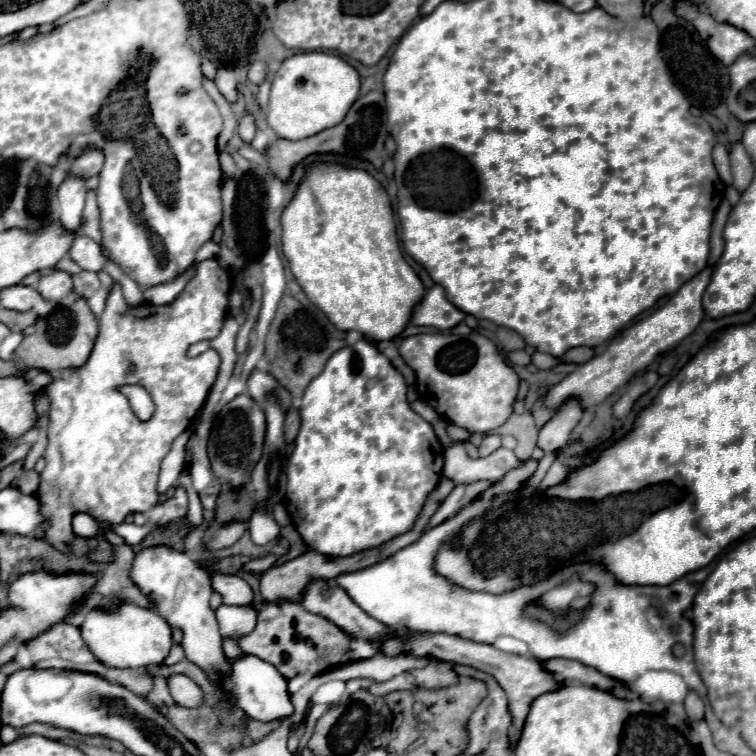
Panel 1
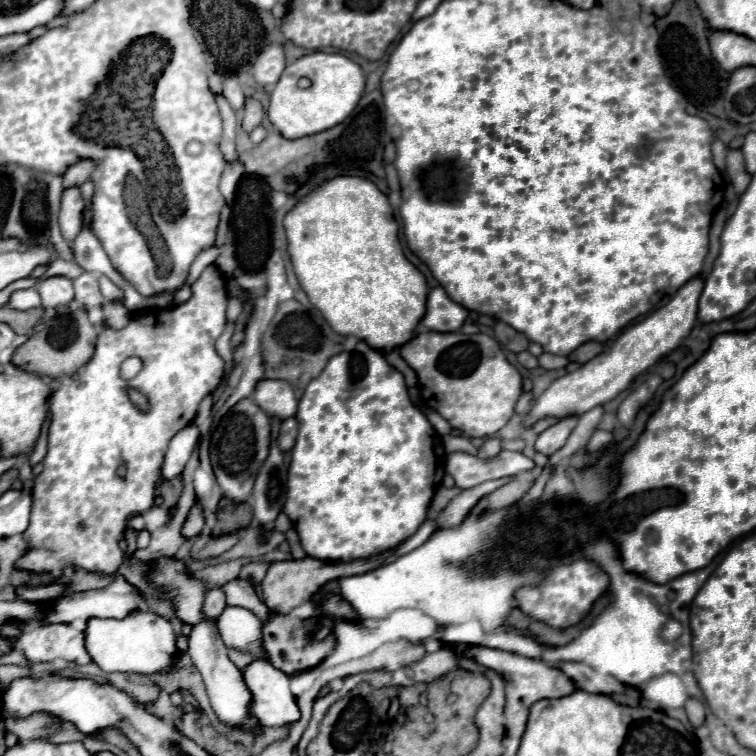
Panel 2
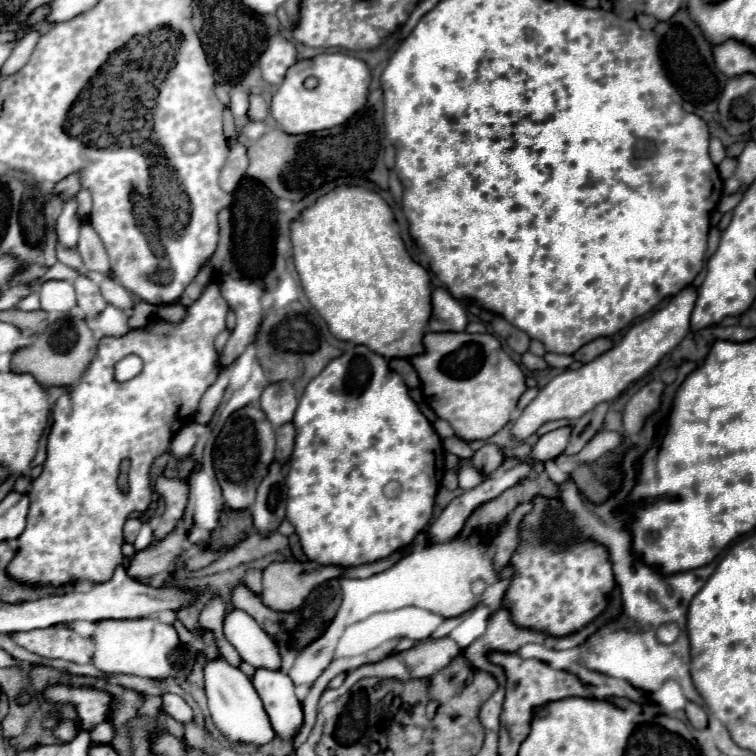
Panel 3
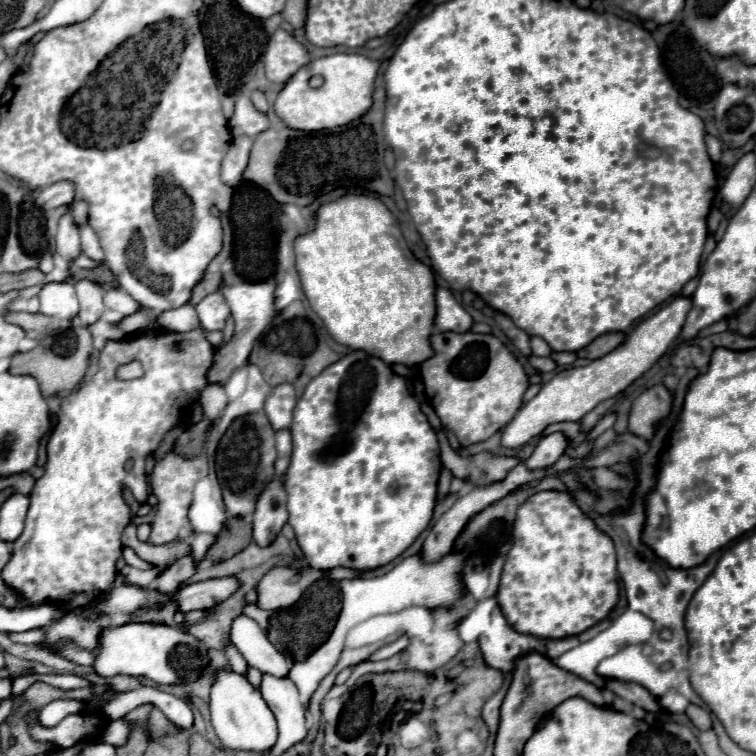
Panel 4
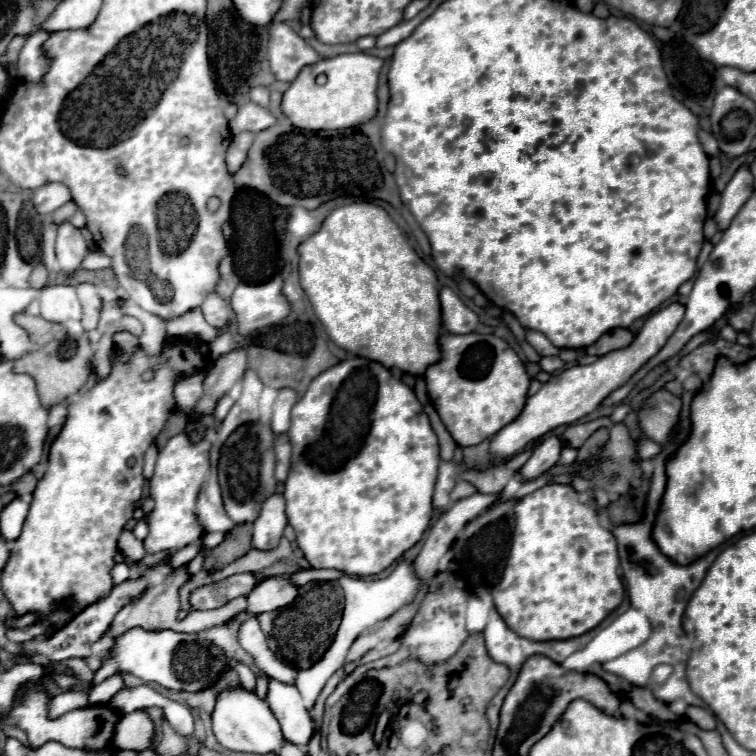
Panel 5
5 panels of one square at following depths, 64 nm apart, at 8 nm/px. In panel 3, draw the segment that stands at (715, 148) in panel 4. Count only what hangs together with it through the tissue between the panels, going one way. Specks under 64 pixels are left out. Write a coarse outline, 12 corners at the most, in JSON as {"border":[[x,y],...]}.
{"border":[[710,138],[710,158],[720,164],[726,150],[718,138]]}

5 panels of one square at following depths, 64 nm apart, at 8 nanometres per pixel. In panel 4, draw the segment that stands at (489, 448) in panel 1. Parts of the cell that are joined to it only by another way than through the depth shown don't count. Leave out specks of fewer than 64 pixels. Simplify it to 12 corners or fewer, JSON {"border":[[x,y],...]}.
{"border":[[422,404],[438,434],[442,464],[456,478],[484,488],[504,480],[522,460],[492,454],[464,458],[450,448],[440,418]]}

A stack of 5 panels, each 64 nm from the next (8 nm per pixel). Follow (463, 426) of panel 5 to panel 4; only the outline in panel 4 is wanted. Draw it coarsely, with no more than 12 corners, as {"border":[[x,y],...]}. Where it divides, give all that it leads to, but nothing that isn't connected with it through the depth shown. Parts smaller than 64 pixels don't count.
{"border":[[446,332],[420,374],[464,448],[502,430],[530,386],[492,334]]}

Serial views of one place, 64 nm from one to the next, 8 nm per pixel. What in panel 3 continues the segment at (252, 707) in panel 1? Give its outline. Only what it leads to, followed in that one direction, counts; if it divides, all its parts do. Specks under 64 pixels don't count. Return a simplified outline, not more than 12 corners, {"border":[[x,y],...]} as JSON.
{"border":[[258,668],[252,684],[276,734],[292,740],[304,714],[290,676]]}

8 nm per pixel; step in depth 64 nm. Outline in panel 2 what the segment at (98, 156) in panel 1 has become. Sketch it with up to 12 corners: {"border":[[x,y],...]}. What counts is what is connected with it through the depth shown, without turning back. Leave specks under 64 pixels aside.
{"border":[[80,160],[64,174],[64,188],[82,186],[96,162]]}

